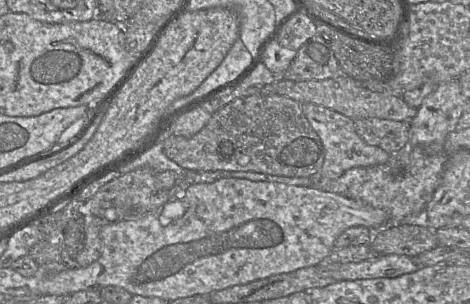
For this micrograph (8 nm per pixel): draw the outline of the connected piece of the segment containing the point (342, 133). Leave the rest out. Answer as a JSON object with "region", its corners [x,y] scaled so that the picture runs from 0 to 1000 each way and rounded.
{"region":[[[638,339],[660,411],[679,447],[689,484],[689,533],[679,576],[698,589],[723,582],[755,549],[791,549],[821,539],[832,507],[815,490],[783,477],[755,431],[753,398],[711,362],[668,339]]]}

